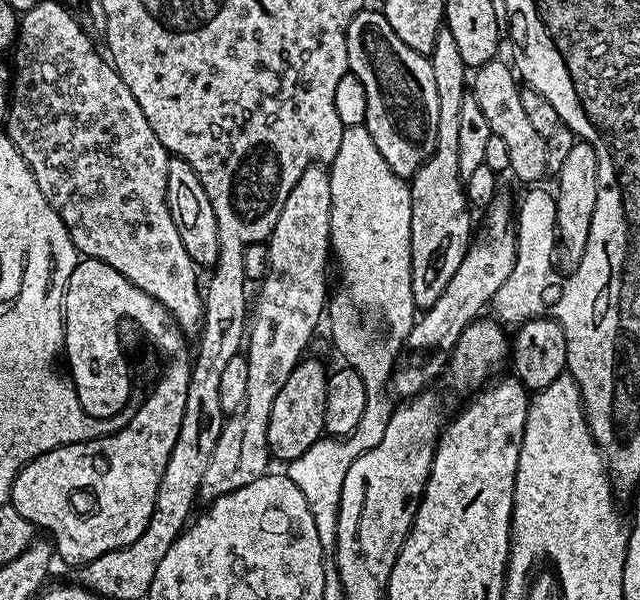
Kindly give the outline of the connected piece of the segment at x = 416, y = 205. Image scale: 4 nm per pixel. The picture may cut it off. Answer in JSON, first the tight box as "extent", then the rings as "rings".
{"extent":[409,29,473,309],"rings":[[[446,29],[437,33],[429,58],[433,69],[433,82],[437,85],[437,145],[435,152],[423,162],[421,169],[417,169],[417,173],[409,180],[411,188],[411,284],[413,285],[413,301],[419,309],[433,306],[437,297],[445,293],[445,285],[453,281],[453,273],[457,273],[461,261],[465,261],[467,246],[473,238],[473,223],[471,227],[473,211],[467,201],[465,180],[459,176],[457,169],[457,153],[459,152],[457,128],[461,122],[461,101],[469,93],[469,69],[465,61],[461,61],[461,49],[457,45],[457,40],[453,38],[453,33],[449,33]]]}

